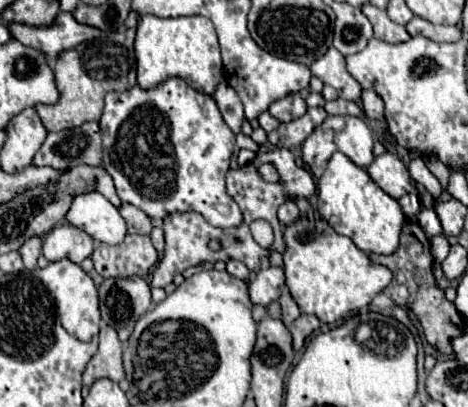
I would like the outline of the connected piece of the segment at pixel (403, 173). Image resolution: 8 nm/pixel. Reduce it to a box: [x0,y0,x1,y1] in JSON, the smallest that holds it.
[367,151,413,199]

